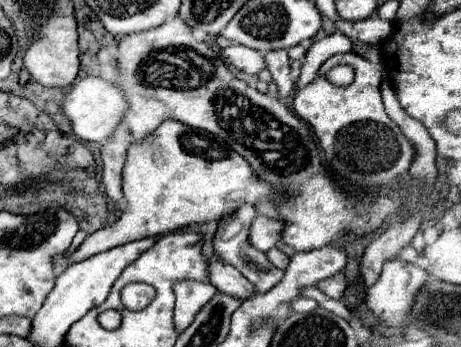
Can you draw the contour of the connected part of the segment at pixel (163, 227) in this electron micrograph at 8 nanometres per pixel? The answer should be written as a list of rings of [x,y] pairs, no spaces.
[[[166,120],[156,128],[156,132],[128,148],[122,190],[128,202],[124,214],[112,226],[90,234],[72,256],[56,254],[52,260],[54,268],[68,268],[70,264],[82,262],[124,242],[160,236],[190,224],[220,220],[244,202],[256,204],[258,200],[272,196],[272,188],[266,182],[260,182],[252,174],[248,162],[232,152],[224,140],[212,138],[210,132],[188,128],[176,120]]]

